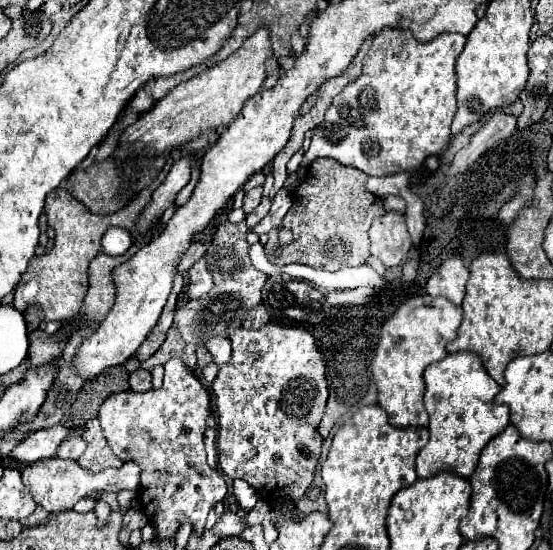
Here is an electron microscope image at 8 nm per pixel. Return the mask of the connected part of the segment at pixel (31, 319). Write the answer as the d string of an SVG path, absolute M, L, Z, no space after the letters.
M28 308L24 318L26 318L26 324L28 324L28 330L36 330L36 328L42 326L42 314L36 308Z

